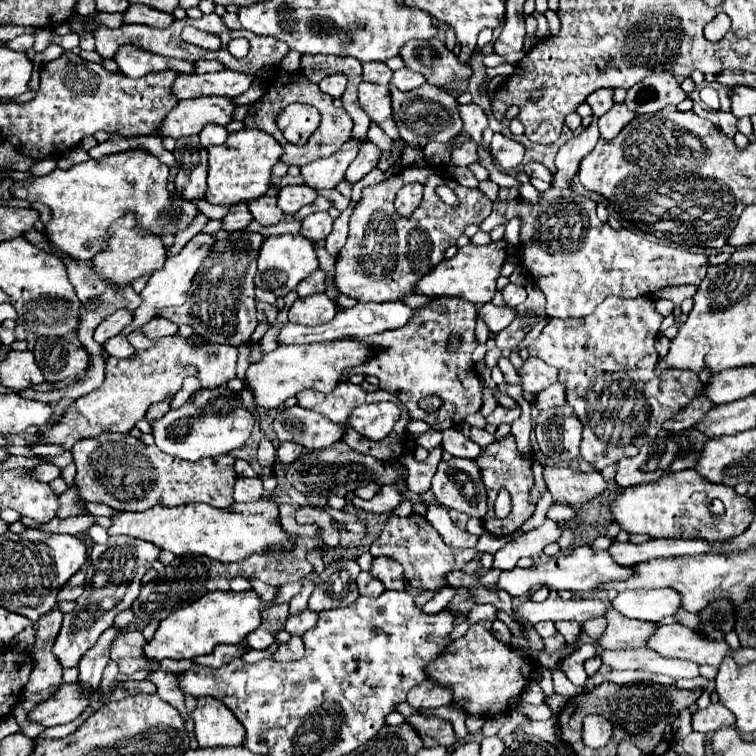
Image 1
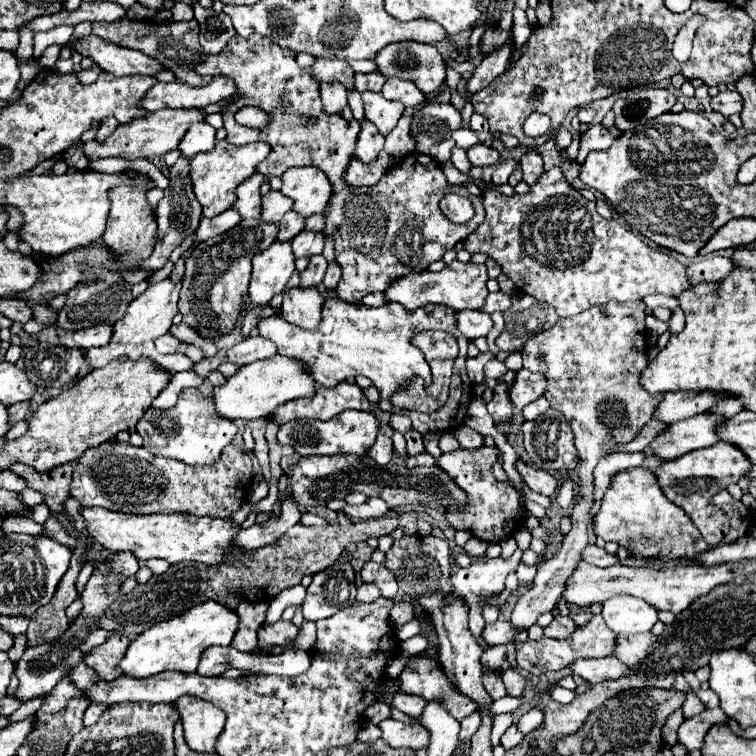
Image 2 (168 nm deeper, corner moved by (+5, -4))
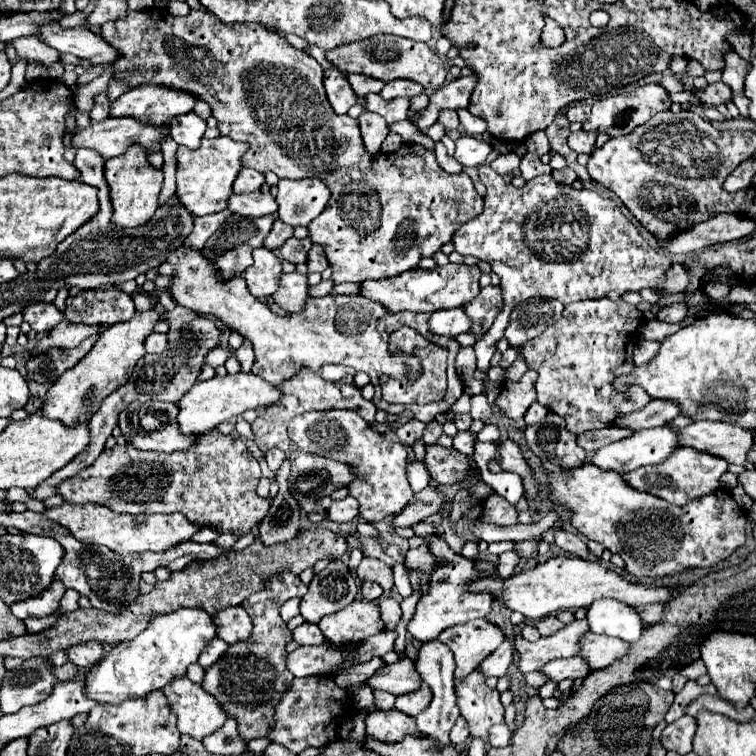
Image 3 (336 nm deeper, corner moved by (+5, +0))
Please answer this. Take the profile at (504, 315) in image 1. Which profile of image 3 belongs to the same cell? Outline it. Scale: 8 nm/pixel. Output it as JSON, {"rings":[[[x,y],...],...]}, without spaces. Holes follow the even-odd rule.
{"rings":[[[462,308],[434,312],[430,318],[430,330],[442,336],[458,336],[462,332],[470,332],[472,320],[466,316]]]}

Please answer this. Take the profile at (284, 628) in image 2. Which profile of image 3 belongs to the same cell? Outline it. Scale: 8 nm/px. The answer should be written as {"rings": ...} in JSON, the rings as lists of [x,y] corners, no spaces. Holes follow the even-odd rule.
{"rings":[[[292,572],[270,576],[264,588],[262,592],[252,594],[242,602],[254,622],[250,640],[232,644],[226,650],[226,656],[218,660],[218,664],[206,668],[206,676],[202,680],[202,688],[216,696],[228,716],[234,716],[238,720],[238,728],[242,728],[242,736],[246,736],[248,742],[252,738],[266,736],[266,720],[270,720],[272,706],[278,704],[282,692],[286,690],[286,684],[290,684],[290,680],[294,678],[290,676],[290,672],[286,672],[286,644],[292,640],[292,632],[280,618],[280,606],[289,597],[302,598],[308,591],[308,585]]]}

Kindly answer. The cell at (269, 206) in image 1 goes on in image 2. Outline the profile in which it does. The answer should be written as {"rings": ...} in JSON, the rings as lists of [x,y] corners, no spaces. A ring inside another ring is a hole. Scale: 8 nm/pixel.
{"rings":[[[262,174],[250,176],[238,186],[234,208],[240,212],[242,218],[260,218],[260,186],[264,182]]]}

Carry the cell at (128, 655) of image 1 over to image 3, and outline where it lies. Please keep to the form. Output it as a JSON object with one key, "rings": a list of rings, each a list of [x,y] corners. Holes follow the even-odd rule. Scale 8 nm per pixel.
{"rings":[[[96,640],[94,642],[88,642],[88,644],[76,644],[74,648],[68,650],[68,658],[70,662],[74,662],[78,668],[92,668],[98,660],[102,660],[104,656],[104,646],[98,644]]]}

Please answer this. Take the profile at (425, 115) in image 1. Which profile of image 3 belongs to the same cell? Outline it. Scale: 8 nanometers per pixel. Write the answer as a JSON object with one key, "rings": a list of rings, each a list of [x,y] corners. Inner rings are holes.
{"rings":[[[442,110],[438,116],[438,122],[446,128],[446,130],[454,130],[458,128],[458,116],[454,110]]]}

